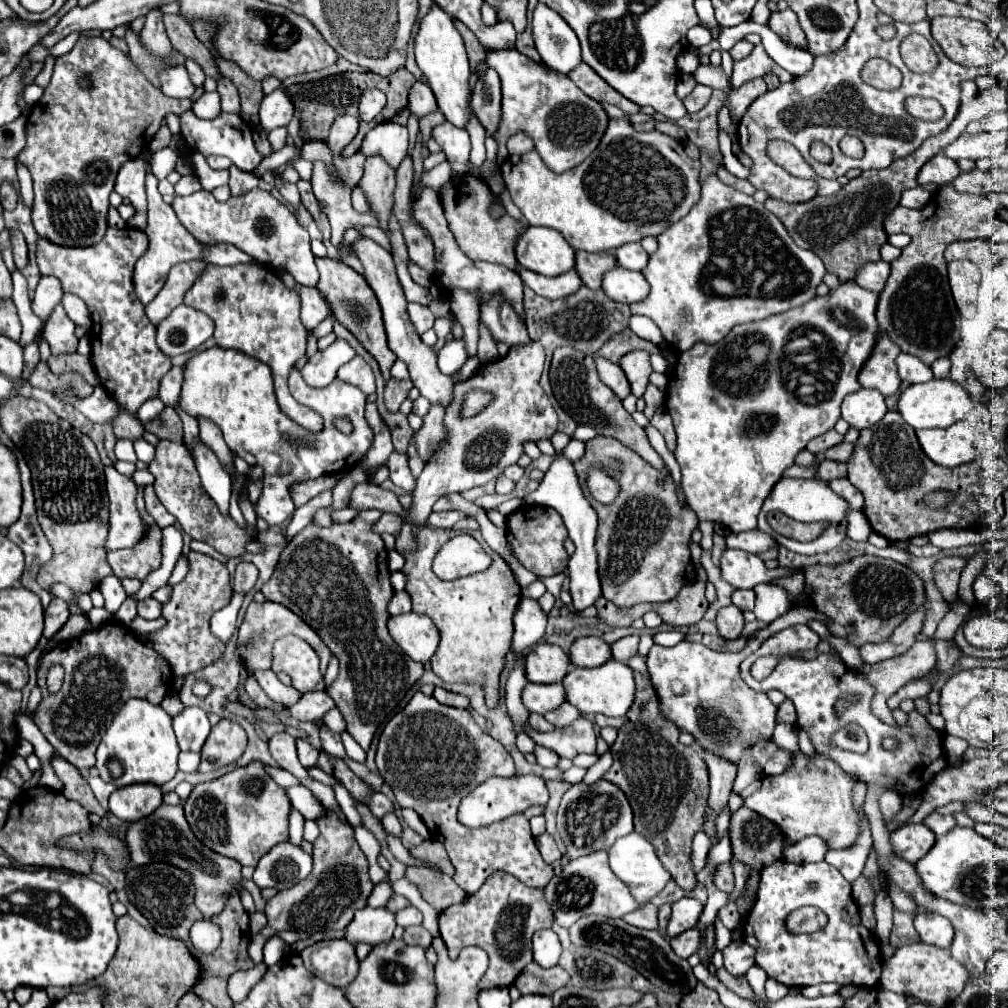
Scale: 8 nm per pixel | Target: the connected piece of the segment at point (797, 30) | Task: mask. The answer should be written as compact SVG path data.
M786 8L784 12L774 12L774 14L770 16L768 26L770 26L778 36L786 38L788 42L794 42L794 44L806 48L806 36L804 36L804 32L802 32L802 28L800 28L800 24L798 24L796 14L794 14L790 8Z

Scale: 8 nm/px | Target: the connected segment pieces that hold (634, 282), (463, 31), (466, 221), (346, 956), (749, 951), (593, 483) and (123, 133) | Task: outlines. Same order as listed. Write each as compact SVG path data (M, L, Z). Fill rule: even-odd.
M616 266L602 276L602 290L614 302L632 304L644 300L650 292L650 286L640 272L632 272Z
M454 20L454 24L456 24L456 30L460 32L460 36L462 36L464 44L466 44L466 52L468 52L468 58L470 58L470 68L474 70L476 64L484 60L484 56L482 56L484 48L480 46L474 32L470 32L470 28L466 28L466 24L458 24L458 20Z
M478 178L478 194L462 194L454 200L454 204L442 202L442 206L444 206L444 216L448 220L448 226L456 238L458 246L462 248L462 252L466 252L472 260L486 260L486 262L502 264L510 270L516 270L514 246L516 246L518 232L524 228L524 224L512 216L492 218L490 206L496 202L498 202L498 198L492 194L488 184L482 178Z
M342 938L325 939L309 945L300 956L308 971L336 988L346 988L358 974L354 946Z
M744 940L730 942L722 950L722 954L724 954L724 968L734 976L746 974L746 970L754 964L754 948L746 946Z
M592 468L588 472L588 488L592 496L602 504L610 504L618 494L618 484L600 468Z
M82 38L76 46L56 58L54 74L44 90L44 96L32 108L26 124L26 146L16 156L24 164L34 180L34 204L32 224L38 234L66 246L90 246L102 240L108 228L108 196L114 190L114 180L120 166L126 160L136 158L148 146L166 114L180 114L192 108L190 100L168 98L160 88L156 88L130 60L128 54L116 50L104 38ZM76 68L90 74L94 86L92 90L82 90L76 82Z

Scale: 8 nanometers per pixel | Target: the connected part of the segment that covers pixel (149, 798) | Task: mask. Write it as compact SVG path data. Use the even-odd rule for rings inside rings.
M132 784L114 790L110 796L110 812L124 822L134 822L142 820L142 816L150 816L158 804L162 804L162 792L154 784Z

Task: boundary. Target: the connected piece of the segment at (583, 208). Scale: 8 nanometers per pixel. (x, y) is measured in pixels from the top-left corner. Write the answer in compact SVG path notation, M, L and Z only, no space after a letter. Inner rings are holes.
M626 118L610 120L608 130L598 148L576 168L562 174L554 174L542 162L536 150L524 156L510 156L502 164L502 176L510 190L512 202L522 210L530 226L548 226L558 230L574 250L586 252L608 252L628 242L640 242L644 236L658 236L682 216L700 198L700 160L692 160L684 152L684 144L678 140L652 130L636 132Z

